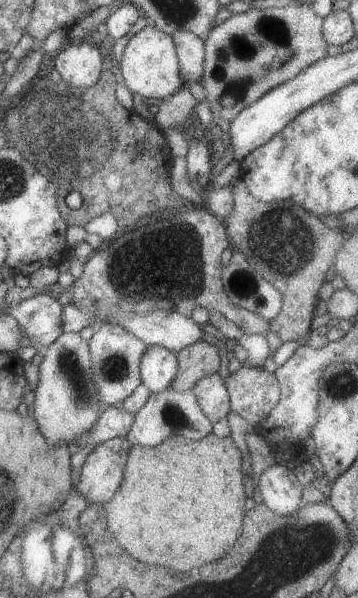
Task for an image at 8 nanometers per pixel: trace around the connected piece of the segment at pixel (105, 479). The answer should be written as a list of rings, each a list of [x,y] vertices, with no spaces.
[[[121,436],[106,439],[86,457],[73,487],[89,504],[106,504],[119,489],[130,445]]]

